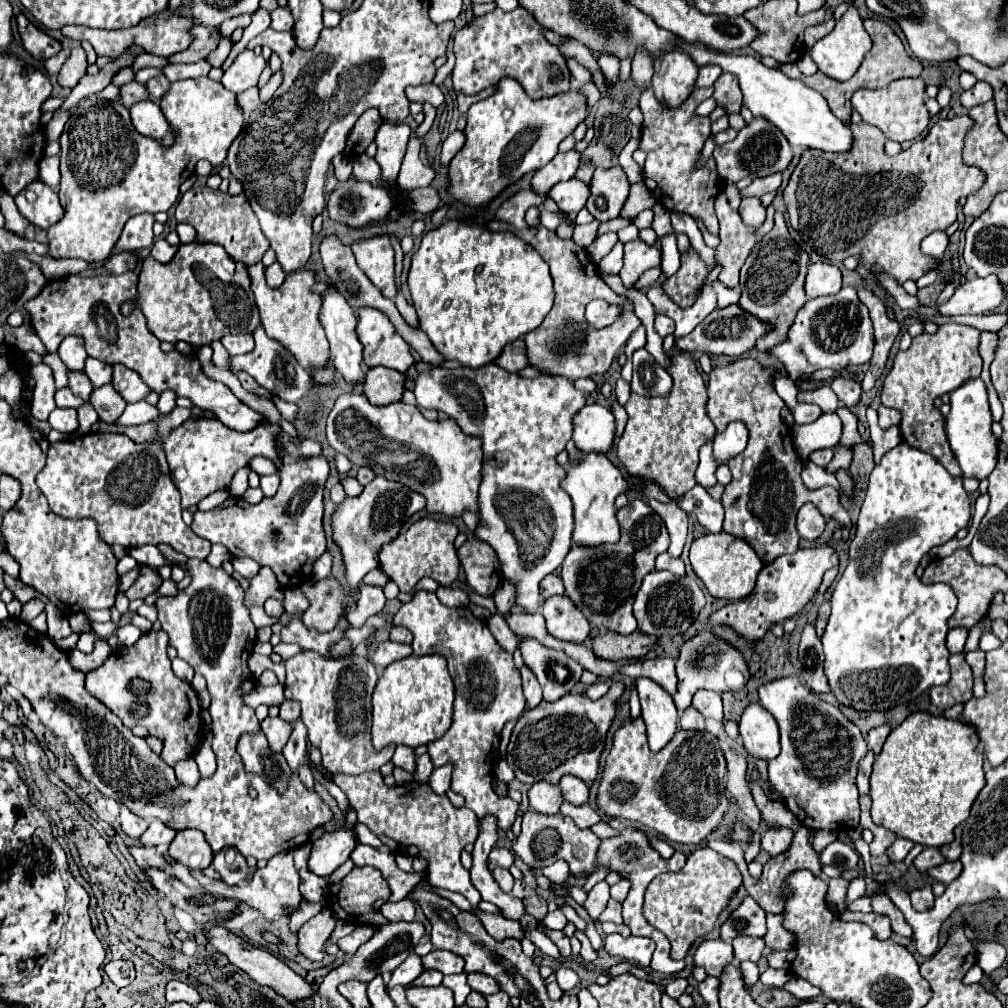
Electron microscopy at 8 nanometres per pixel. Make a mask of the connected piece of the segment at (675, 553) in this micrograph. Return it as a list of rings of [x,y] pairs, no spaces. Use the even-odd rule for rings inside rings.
[[[650,499],[648,505],[664,519],[668,533],[670,533],[670,547],[668,547],[668,555],[670,557],[680,557],[684,541],[686,541],[686,529],[688,529],[688,517],[686,513],[676,507],[674,503],[660,503],[656,499]]]

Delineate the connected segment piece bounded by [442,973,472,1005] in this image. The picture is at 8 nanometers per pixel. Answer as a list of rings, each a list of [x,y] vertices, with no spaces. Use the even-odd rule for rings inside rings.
[[[460,973],[460,975],[448,975],[448,977],[444,977],[442,985],[448,987],[448,989],[452,989],[456,1005],[464,1005],[464,999],[466,999],[468,993],[472,991],[472,989],[468,987],[468,983],[466,983],[466,973]]]

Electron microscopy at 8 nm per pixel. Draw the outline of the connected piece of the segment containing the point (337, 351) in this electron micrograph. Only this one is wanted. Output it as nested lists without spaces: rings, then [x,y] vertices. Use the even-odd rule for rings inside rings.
[[[330,289],[322,295],[322,311],[320,311],[320,323],[326,331],[328,343],[330,343],[330,355],[332,355],[332,367],[336,373],[342,375],[342,379],[350,385],[362,385],[364,383],[364,367],[362,367],[362,343],[356,335],[356,313],[346,303],[346,299],[336,291]]]

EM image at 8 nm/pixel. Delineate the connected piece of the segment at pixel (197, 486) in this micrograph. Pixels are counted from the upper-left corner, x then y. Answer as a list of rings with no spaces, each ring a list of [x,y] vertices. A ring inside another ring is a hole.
[[[188,419],[176,431],[172,431],[172,437],[164,441],[164,451],[170,463],[172,479],[182,495],[184,509],[198,505],[206,495],[218,489],[228,489],[238,467],[246,467],[258,455],[268,457],[276,465],[280,465],[284,457],[300,457],[294,439],[284,433],[280,425],[274,425],[268,419],[262,419],[254,429],[246,433],[230,429],[218,419]]]

